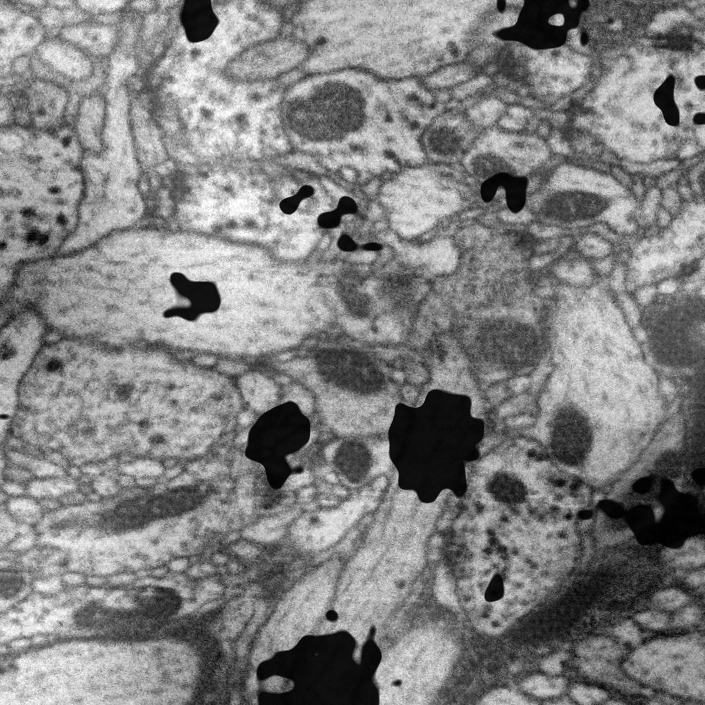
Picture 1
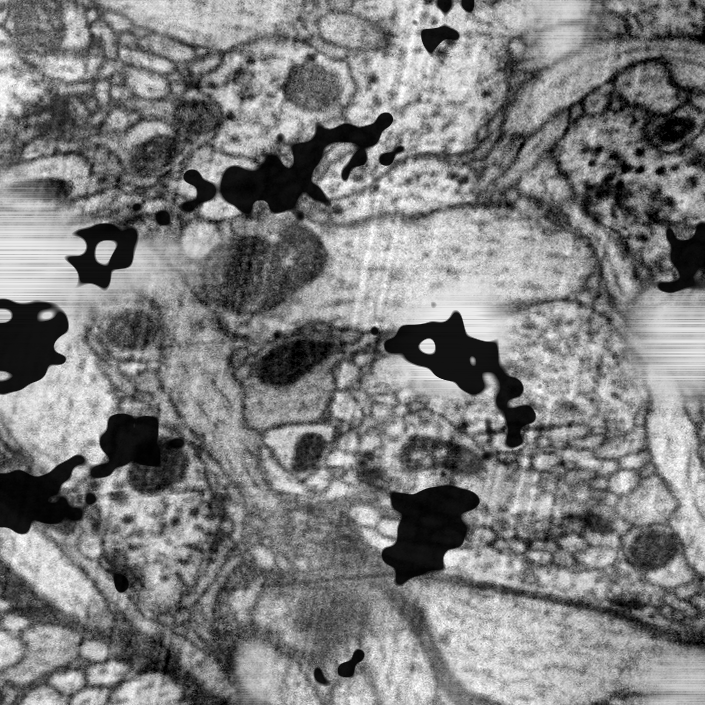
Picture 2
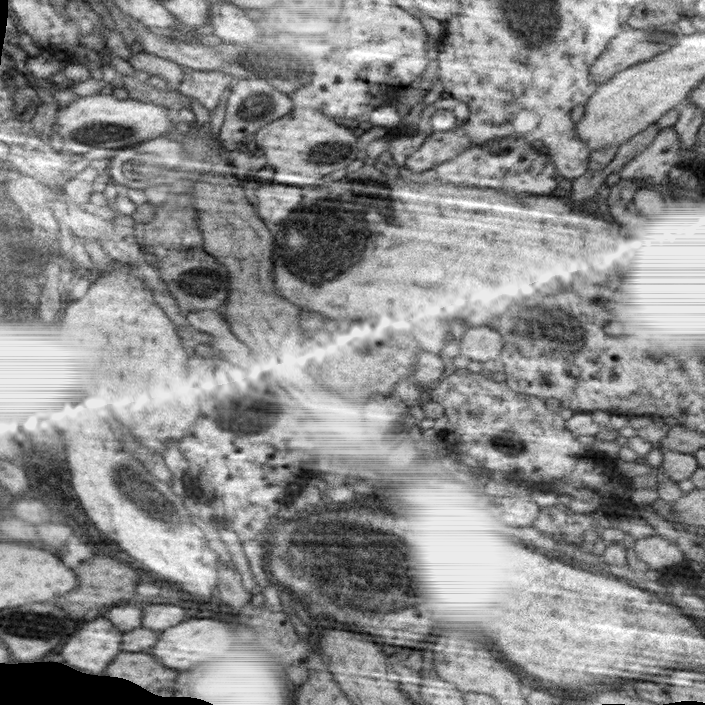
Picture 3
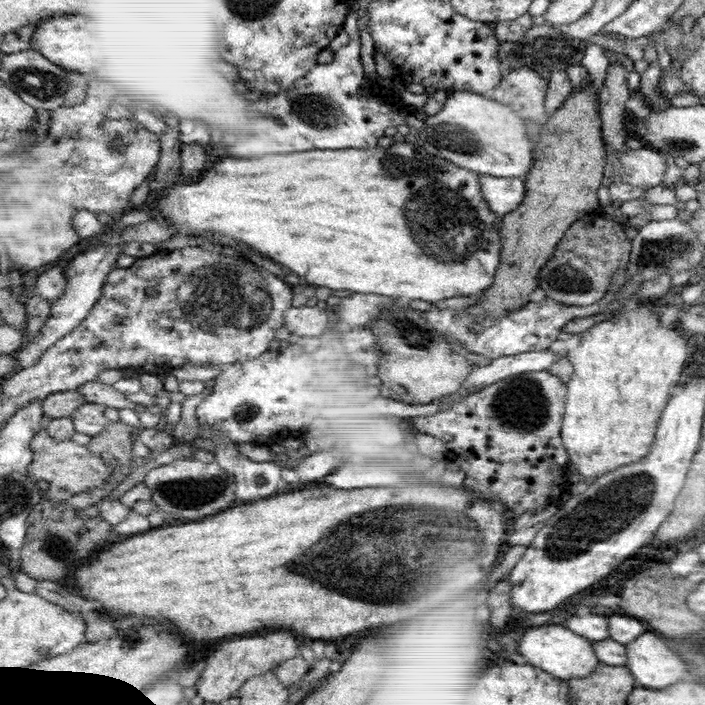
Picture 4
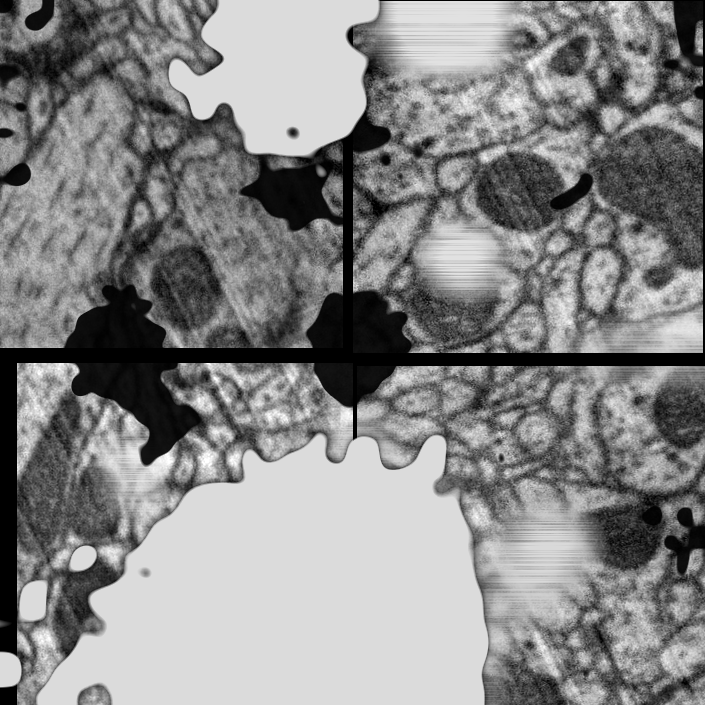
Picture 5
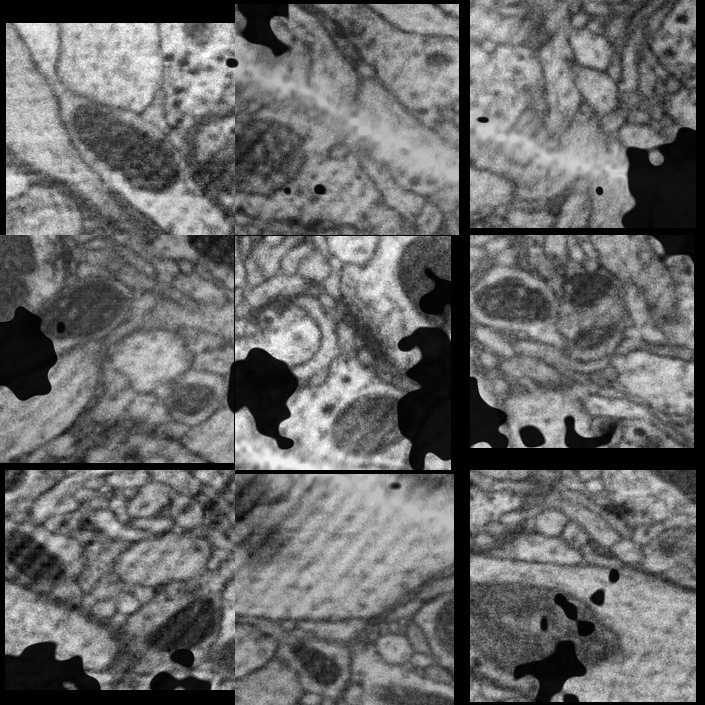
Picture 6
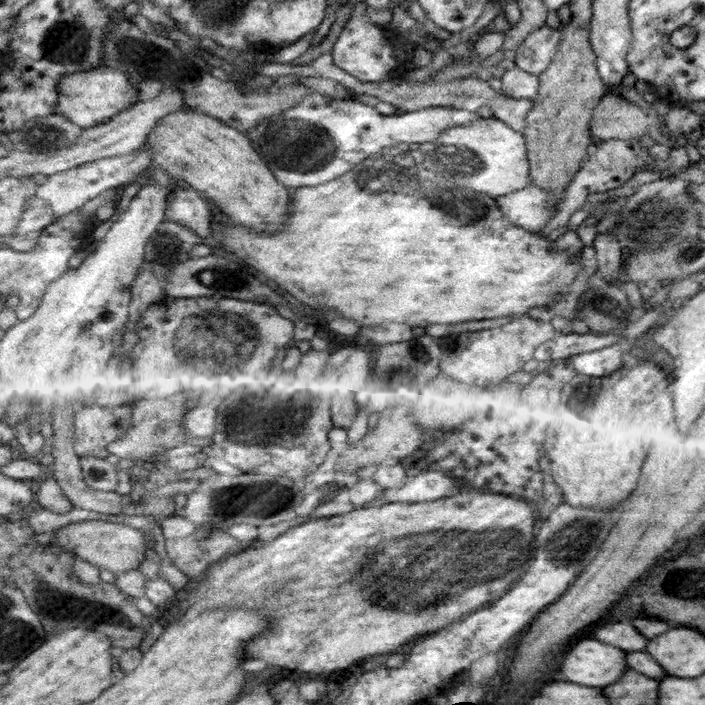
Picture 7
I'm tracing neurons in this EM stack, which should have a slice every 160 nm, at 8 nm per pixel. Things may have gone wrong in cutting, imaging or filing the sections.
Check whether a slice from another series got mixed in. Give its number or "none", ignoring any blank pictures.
5

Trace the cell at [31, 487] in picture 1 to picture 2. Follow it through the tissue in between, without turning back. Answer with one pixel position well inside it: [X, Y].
[585, 459]

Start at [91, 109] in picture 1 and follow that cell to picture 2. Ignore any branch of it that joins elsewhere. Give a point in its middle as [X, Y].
[534, 148]

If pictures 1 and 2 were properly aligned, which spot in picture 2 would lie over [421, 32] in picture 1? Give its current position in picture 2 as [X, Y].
[227, 12]

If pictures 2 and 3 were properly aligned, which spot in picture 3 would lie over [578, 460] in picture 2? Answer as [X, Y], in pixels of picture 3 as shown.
[669, 449]

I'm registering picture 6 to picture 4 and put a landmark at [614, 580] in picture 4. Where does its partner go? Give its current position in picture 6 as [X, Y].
[104, 203]

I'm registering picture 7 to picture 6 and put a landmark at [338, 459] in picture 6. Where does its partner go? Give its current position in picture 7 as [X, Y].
[327, 174]

